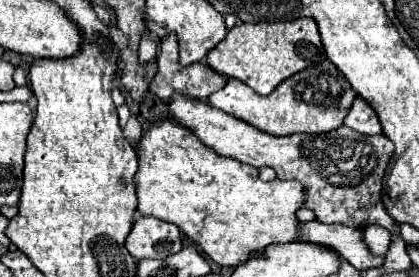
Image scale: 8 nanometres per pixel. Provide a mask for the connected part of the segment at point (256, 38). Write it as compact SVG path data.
M299 17L295 21L279 23L237 23L233 29L229 29L227 37L215 49L211 49L205 61L215 71L241 79L259 95L269 95L283 79L325 59L327 55L323 53L317 23L309 17Z

